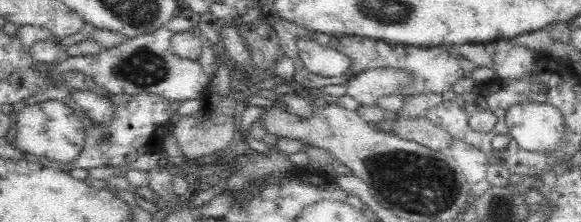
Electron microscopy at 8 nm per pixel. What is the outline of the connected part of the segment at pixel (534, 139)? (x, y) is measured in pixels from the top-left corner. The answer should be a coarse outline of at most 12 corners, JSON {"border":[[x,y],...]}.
{"border":[[517,102],[504,122],[521,151],[555,154],[563,115],[550,103]]}

